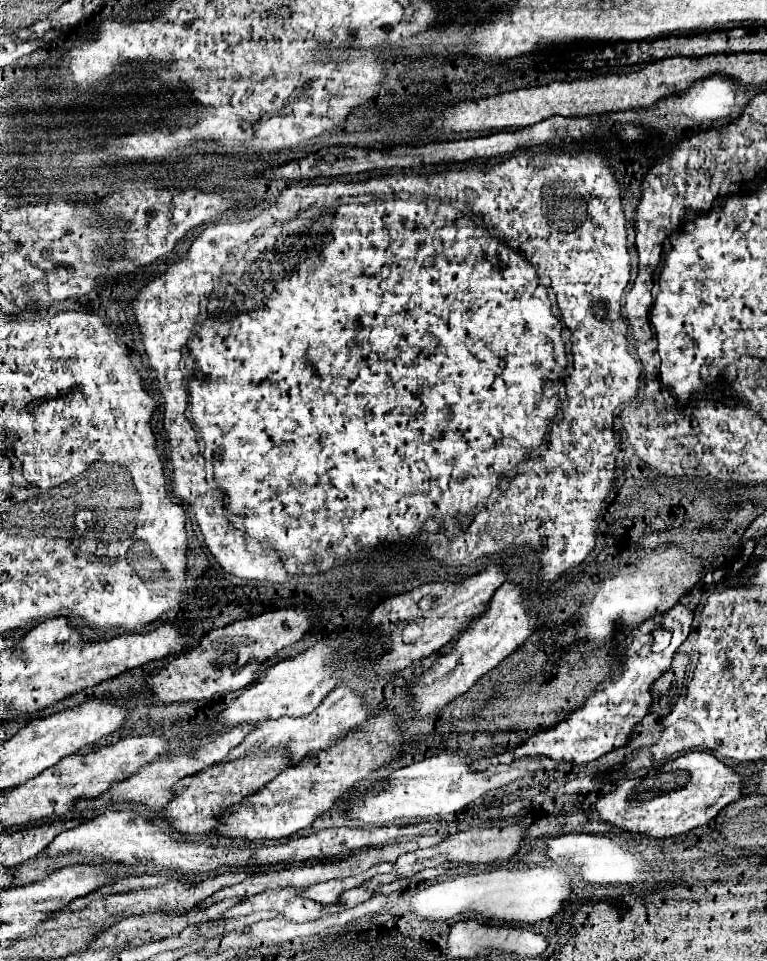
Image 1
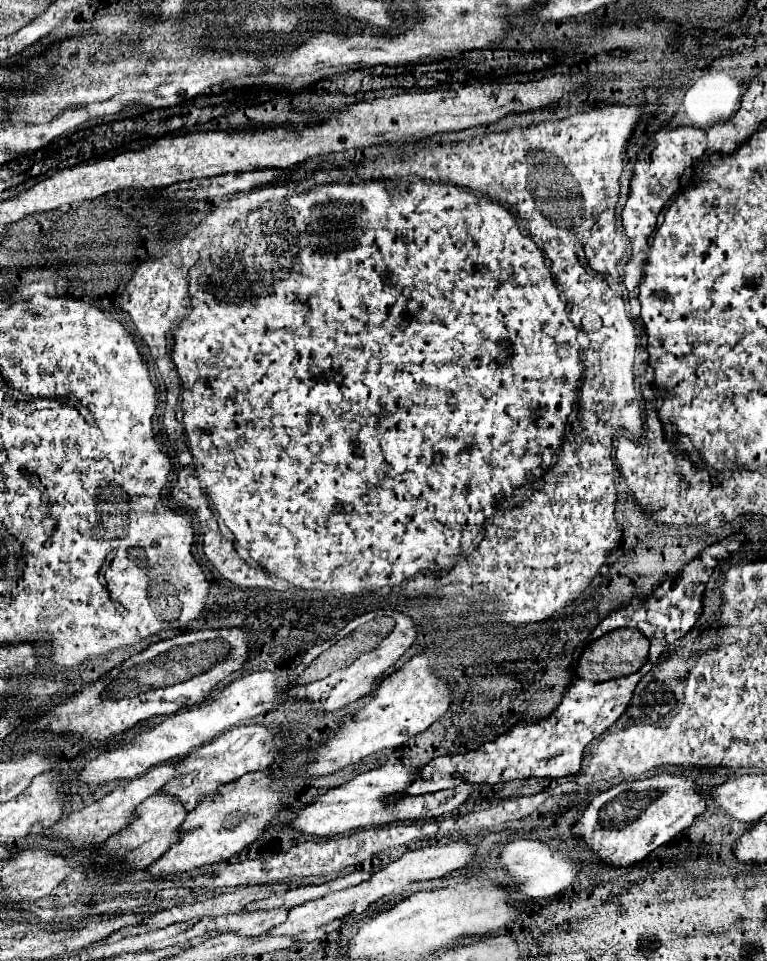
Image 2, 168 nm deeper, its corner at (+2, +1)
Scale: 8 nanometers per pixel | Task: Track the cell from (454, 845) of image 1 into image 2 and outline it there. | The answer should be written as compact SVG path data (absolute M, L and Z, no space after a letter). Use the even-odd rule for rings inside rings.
M455 841L455 843L447 843L447 845L435 845L435 847L425 847L425 849L405 853L401 859L389 863L381 871L373 873L371 879L367 879L367 881L363 881L355 887L349 887L349 889L343 889L343 891L333 891L333 893L329 893L329 895L325 895L317 901L309 901L309 903L303 903L303 905L297 905L297 907L289 909L285 923L273 927L269 931L269 935L289 935L289 937L295 937L297 941L305 941L305 943L321 941L331 931L337 931L343 921L361 915L371 903L379 901L381 897L391 895L395 891L401 891L409 883L441 879L447 873L465 867L467 863L473 861L473 853L475 853L475 847L465 843L465 841Z

